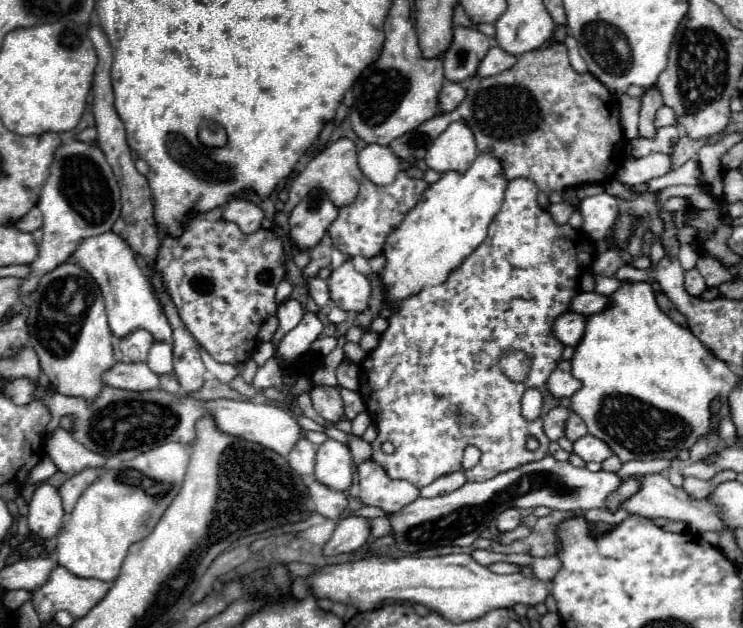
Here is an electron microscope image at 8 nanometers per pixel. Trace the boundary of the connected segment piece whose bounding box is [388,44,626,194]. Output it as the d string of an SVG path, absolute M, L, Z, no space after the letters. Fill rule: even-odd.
M564 44L530 50L518 56L516 64L502 74L488 78L474 76L468 84L468 96L456 110L434 116L416 130L392 140L388 146L402 162L418 162L422 160L422 150L430 146L432 140L436 140L452 122L466 122L472 128L478 150L494 154L502 162L508 180L528 178L546 194L552 190L562 192L564 188L576 188L588 182L606 184L624 162L626 140L620 126L618 98L598 78L592 78L592 74L574 72Z

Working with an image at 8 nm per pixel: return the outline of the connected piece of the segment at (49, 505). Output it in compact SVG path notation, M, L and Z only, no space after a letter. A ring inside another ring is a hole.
M42 484L28 504L28 528L34 538L50 540L62 528L62 498L58 488L50 484Z

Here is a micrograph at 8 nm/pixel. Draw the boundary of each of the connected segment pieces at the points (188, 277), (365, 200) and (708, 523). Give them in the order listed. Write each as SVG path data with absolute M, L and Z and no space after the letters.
M202 216L182 222L184 230L180 236L162 236L164 248L160 244L158 260L154 270L164 278L164 288L170 292L182 322L192 332L196 342L216 360L226 364L242 364L256 350L256 336L262 322L276 312L276 286L286 274L284 266L284 246L280 236L272 230L258 230L254 234L244 234L234 222L228 220L206 220Z
M400 170L398 178L390 186L376 186L368 178L362 178L358 198L350 206L342 206L338 218L328 228L328 234L332 236L334 246L340 252L346 252L348 256L372 258L382 254L388 234L404 220L408 210L416 206L416 202L422 198L426 188L428 188L428 182L410 178L406 176L404 170Z
M664 474L640 476L640 480L642 480L640 492L622 504L624 510L638 514L638 516L644 516L644 518L668 518L668 520L684 522L696 534L702 534L706 530L712 530L712 532L726 530L724 522L720 522L720 510L716 510L716 506L712 506L712 502L708 502L708 498L696 500L696 498L688 496L684 488L672 486Z

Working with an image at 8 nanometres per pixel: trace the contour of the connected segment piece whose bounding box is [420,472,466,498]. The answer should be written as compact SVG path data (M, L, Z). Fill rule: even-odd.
M462 472L446 474L446 476L434 480L432 484L424 486L424 488L420 490L420 496L424 496L424 498L434 498L434 496L450 494L450 492L454 492L454 490L456 490L460 484L464 484L464 482L466 482L466 476L464 476Z

